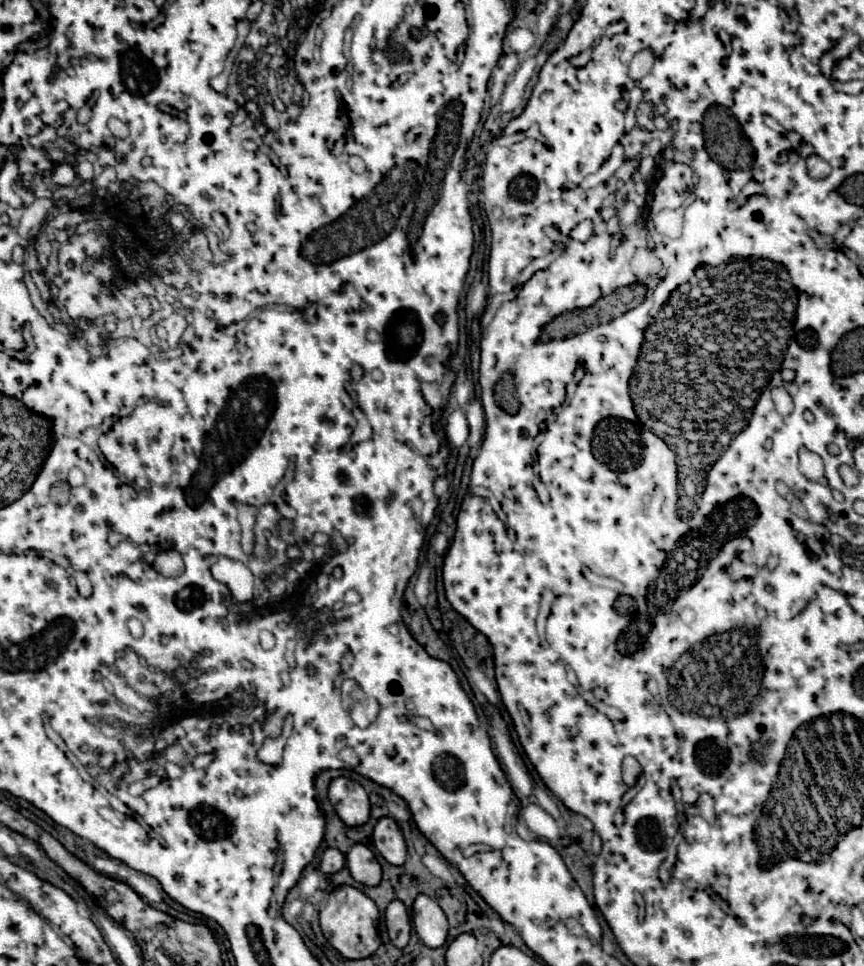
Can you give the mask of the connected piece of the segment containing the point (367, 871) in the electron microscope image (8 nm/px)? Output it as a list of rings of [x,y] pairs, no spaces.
[[[357,843],[351,847],[351,851],[347,853],[347,867],[357,883],[363,885],[381,883],[381,865],[367,845]]]

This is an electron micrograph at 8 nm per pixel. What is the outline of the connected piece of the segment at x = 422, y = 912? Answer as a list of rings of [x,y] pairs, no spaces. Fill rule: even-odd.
[[[419,895],[413,903],[413,925],[427,947],[443,947],[447,943],[447,917],[437,901]]]

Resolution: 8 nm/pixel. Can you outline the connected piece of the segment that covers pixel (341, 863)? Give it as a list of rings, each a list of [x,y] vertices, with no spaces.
[[[325,849],[321,855],[321,871],[323,873],[337,873],[345,867],[345,855],[339,849]]]

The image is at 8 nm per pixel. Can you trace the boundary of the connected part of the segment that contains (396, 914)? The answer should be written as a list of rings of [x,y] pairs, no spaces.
[[[391,901],[387,911],[385,911],[385,923],[387,923],[387,933],[393,941],[393,945],[397,947],[405,947],[409,941],[409,933],[411,933],[411,923],[409,923],[409,915],[407,915],[407,907],[403,905],[403,901]]]

